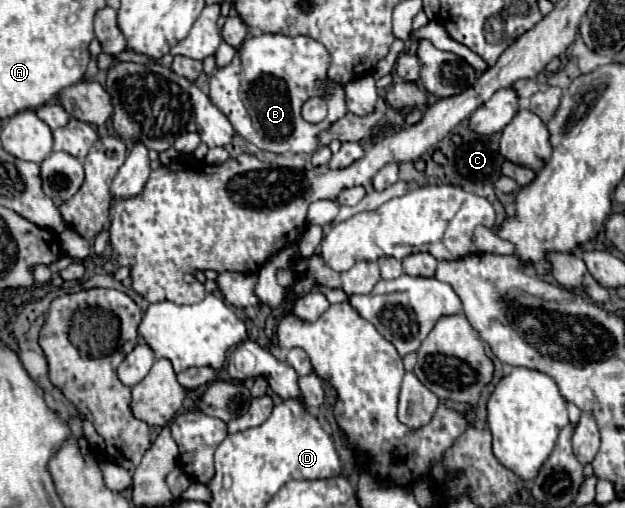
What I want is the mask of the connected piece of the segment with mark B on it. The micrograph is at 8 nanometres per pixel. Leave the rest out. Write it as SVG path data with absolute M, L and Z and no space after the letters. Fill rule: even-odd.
M269 33L249 37L243 41L241 49L237 49L235 59L211 75L209 99L227 115L243 139L260 149L267 149L273 165L305 169L310 163L311 153L319 145L317 133L347 113L343 87L327 77L329 61L331 59L325 45L311 37L287 37ZM311 97L331 97L331 111L319 125L311 125L301 117L301 105ZM243 103L247 103L247 109ZM247 111L251 111L251 117ZM251 119L255 119L255 127Z

